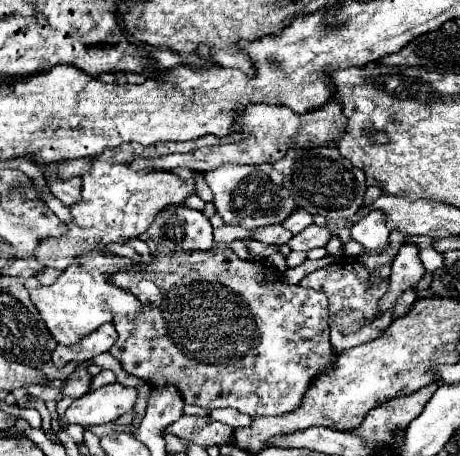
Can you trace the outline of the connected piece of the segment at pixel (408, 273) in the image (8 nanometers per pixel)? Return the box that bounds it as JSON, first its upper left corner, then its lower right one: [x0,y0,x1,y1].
[379,243,425,313]

